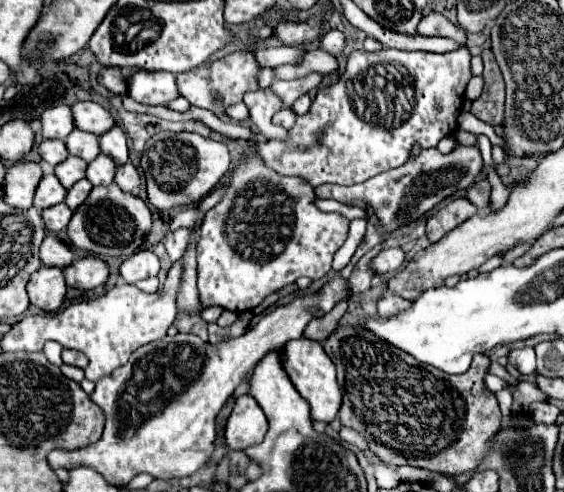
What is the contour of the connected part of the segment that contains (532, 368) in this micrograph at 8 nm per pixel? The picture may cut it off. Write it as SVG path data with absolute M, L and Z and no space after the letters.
M532 347L512 349L508 353L508 363L514 365L522 375L536 373L536 355L534 355L534 349Z

